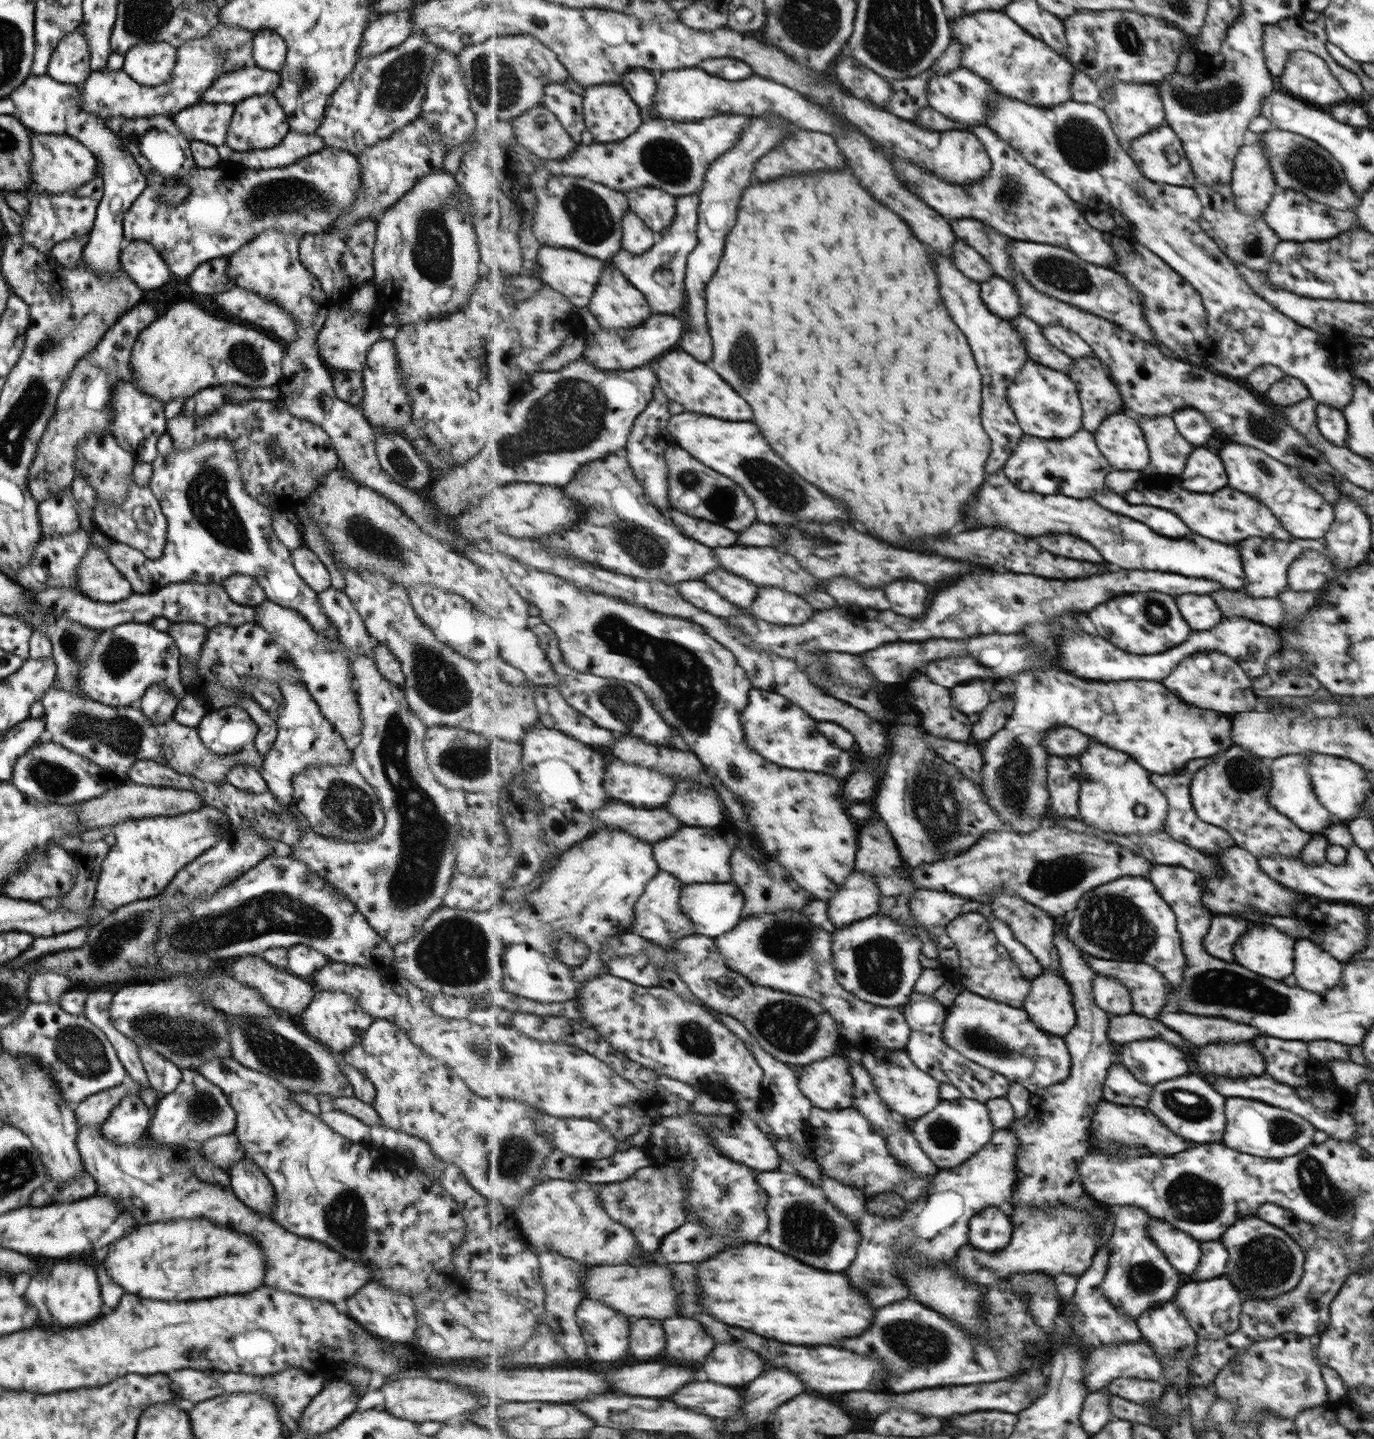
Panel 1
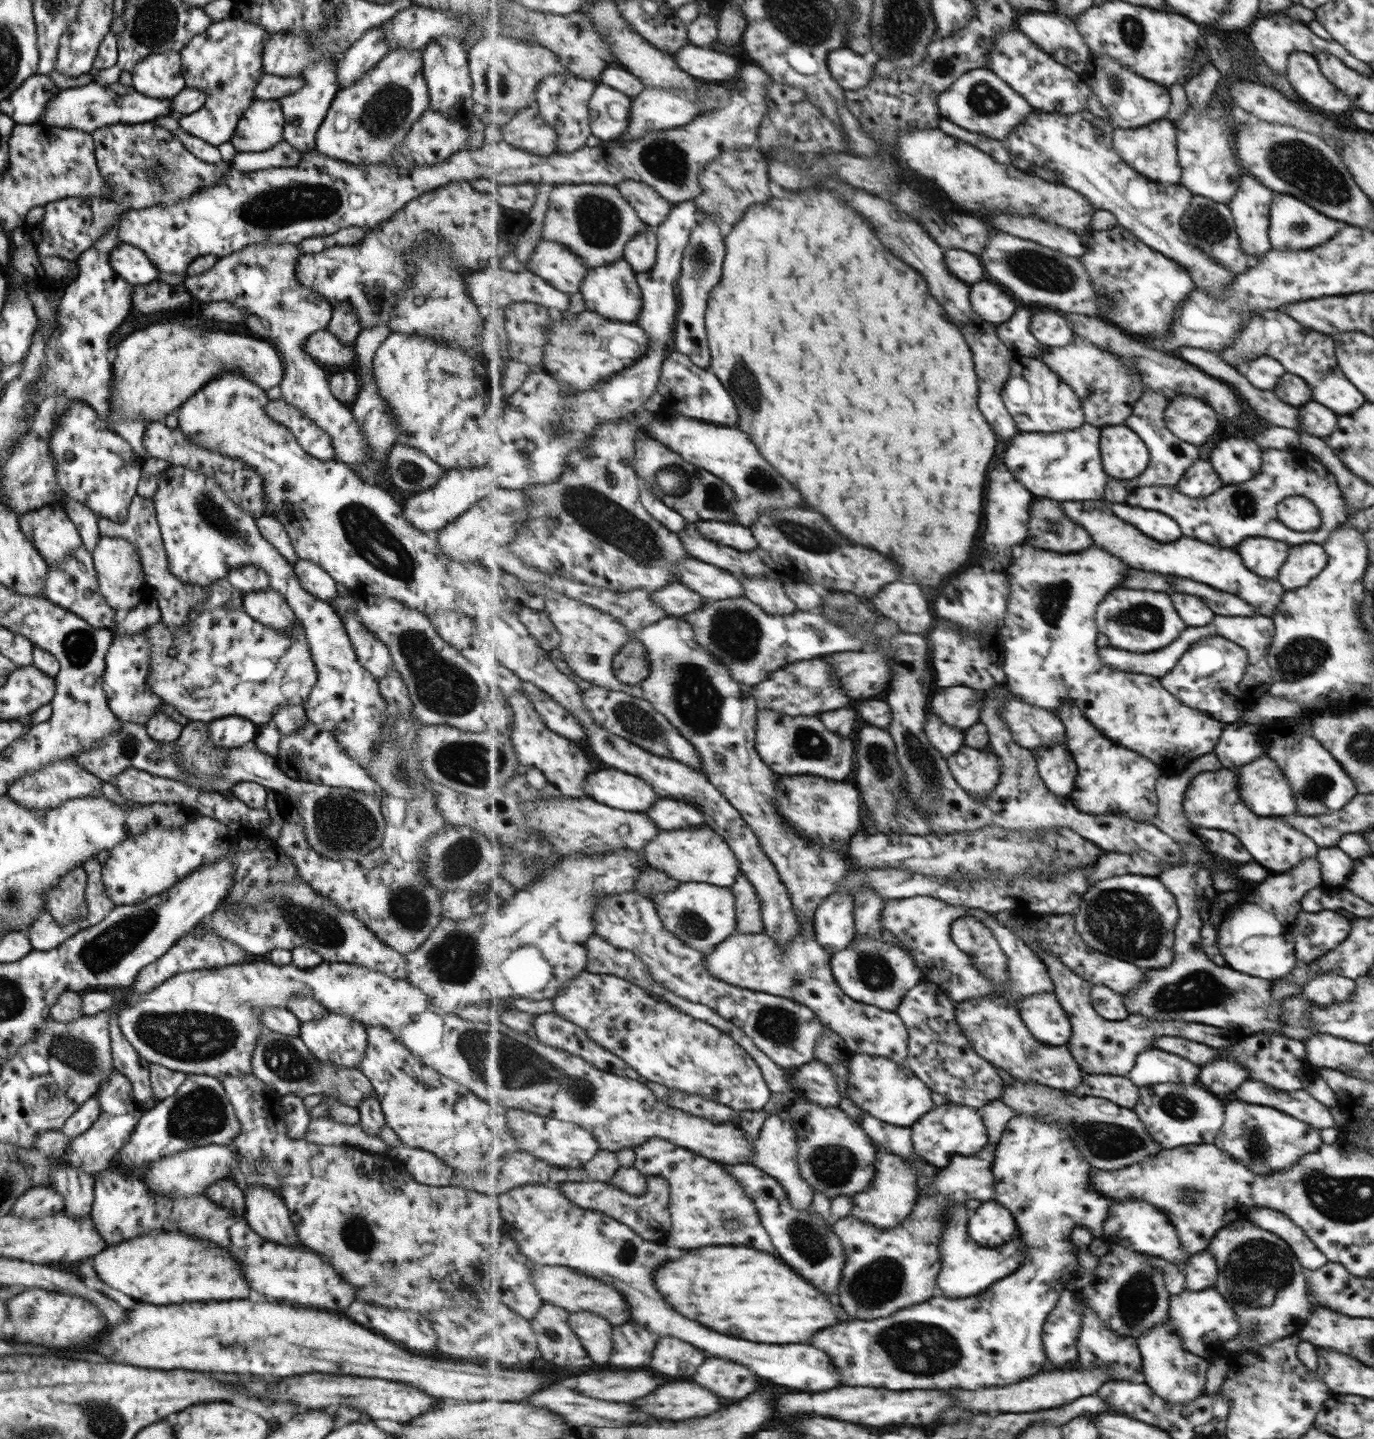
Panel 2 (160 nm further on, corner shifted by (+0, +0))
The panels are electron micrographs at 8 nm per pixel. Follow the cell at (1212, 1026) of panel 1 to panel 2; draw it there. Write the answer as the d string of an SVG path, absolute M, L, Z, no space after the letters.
M1009 920L1007 925L1017 936L1021 937L1028 948L1032 948L1039 958L1048 966L1050 975L1056 984L1054 992L1060 999L1061 1006L1068 1011L1069 1019L1073 1022L1073 1034L1066 1044L1072 1051L1076 1061L1080 1063L1080 1068L1089 1075L1113 1074L1129 1076L1135 1066L1137 1057L1145 1050L1154 1048L1153 1039L1158 1036L1179 1036L1179 1038L1189 1038L1193 1042L1207 1044L1211 1048L1221 1048L1221 1046L1231 1046L1239 1042L1240 1036L1237 1031L1230 1028L1208 1026L1202 1023L1183 1021L1157 1021L1151 1020L1143 1015L1130 1014L1123 1021L1109 1021L1102 1018L1095 1010L1092 1003L1092 984L1081 978L1070 966L1065 965L1057 955L1047 951L1041 945L1041 939L1036 936L1033 929L1022 926L1018 920Z

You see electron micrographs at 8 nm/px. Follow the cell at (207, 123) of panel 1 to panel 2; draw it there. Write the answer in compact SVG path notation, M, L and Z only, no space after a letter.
M235 17L220 20L219 22L209 23L201 34L192 36L182 50L180 55L180 75L184 78L184 86L187 88L198 88L206 94L205 102L193 113L179 116L177 122L179 126L190 135L200 138L207 144L219 146L227 142L233 134L235 124L240 120L245 109L256 99L253 88L256 87L262 75L261 51L264 42L268 39L268 32L265 32L256 24L238 20Z

